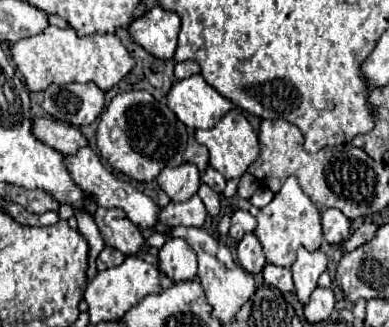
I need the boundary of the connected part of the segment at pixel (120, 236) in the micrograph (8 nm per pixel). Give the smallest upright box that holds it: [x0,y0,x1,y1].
[95,207,149,257]

